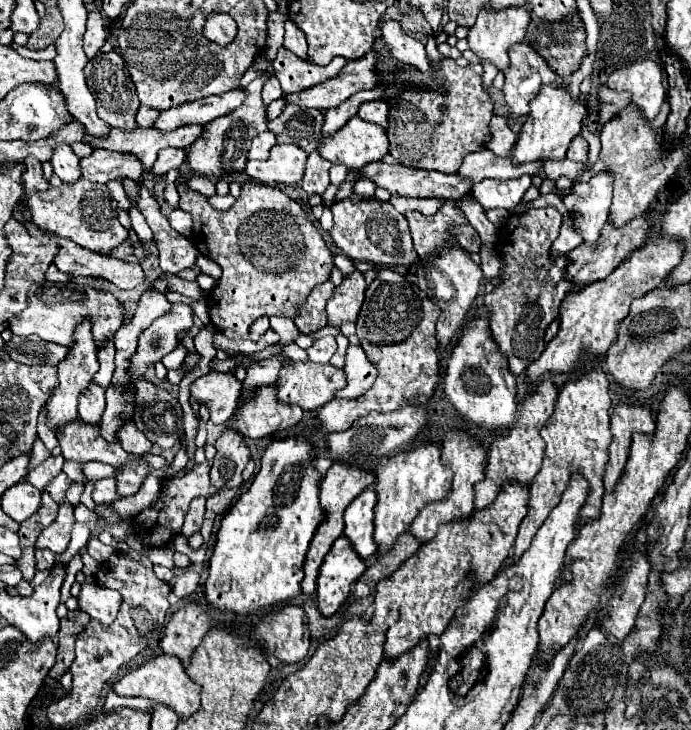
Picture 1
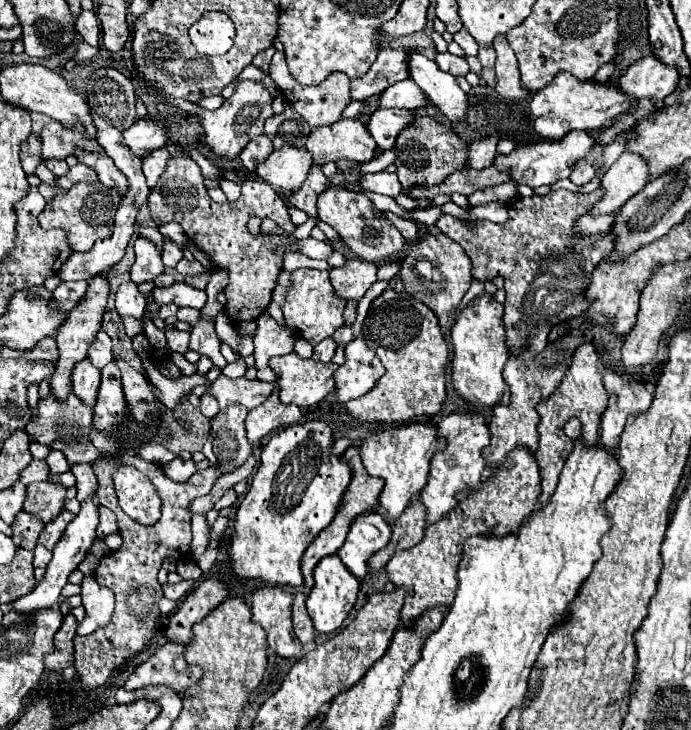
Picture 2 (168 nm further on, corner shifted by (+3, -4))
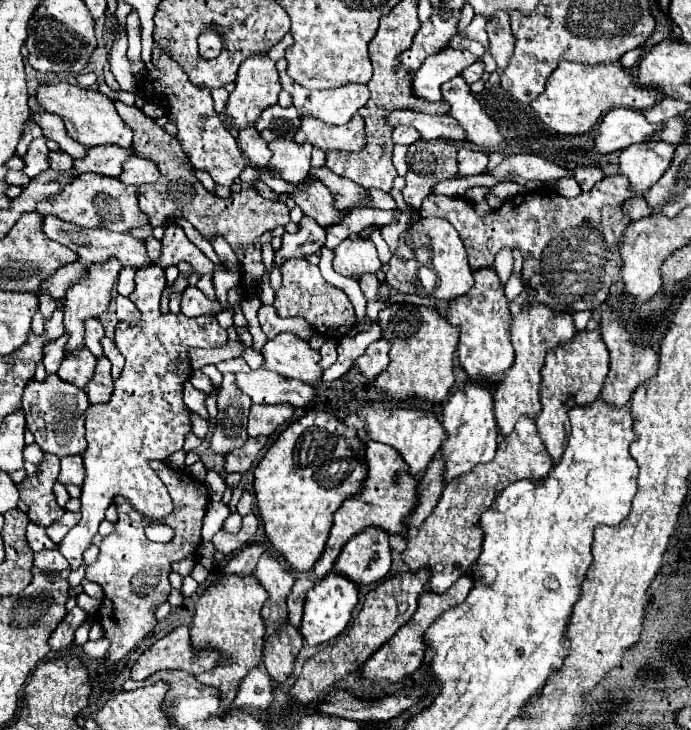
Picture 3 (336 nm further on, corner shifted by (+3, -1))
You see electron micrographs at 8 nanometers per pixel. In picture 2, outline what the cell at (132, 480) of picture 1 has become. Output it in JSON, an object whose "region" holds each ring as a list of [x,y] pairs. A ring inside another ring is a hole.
{"region":[[[123,454],[123,456],[111,456],[111,458],[101,456],[99,460],[95,460],[91,464],[91,468],[99,480],[99,490],[97,490],[99,504],[107,506],[109,510],[113,510],[117,514],[119,534],[123,538],[123,544],[119,550],[103,556],[99,562],[99,568],[95,570],[95,580],[101,586],[111,588],[117,596],[117,606],[115,606],[111,622],[105,628],[99,628],[97,632],[93,632],[91,636],[77,636],[73,640],[75,670],[77,670],[83,690],[93,690],[93,688],[105,684],[115,668],[119,668],[123,662],[127,662],[135,654],[143,652],[145,646],[155,638],[157,622],[161,616],[157,600],[163,592],[161,584],[157,582],[157,572],[165,558],[174,557],[182,558],[182,560],[188,558],[189,542],[191,542],[191,514],[189,514],[187,506],[193,498],[207,494],[217,480],[217,470],[209,466],[205,470],[195,472],[187,482],[177,484],[177,482],[169,480],[157,464],[147,462],[135,454]],[[123,464],[129,464],[133,468],[141,470],[143,474],[153,476],[151,482],[155,486],[155,492],[159,492],[159,498],[161,498],[161,518],[151,526],[143,526],[143,524],[135,522],[133,518],[129,518],[117,502],[113,474],[115,474],[115,468],[121,468]],[[143,588],[149,590],[149,596],[143,594],[143,598],[139,598],[139,592]]]}

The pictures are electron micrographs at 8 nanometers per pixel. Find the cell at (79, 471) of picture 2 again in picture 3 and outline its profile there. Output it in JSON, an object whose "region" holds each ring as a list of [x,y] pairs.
{"region":[[[75,455],[75,457],[63,457],[61,459],[61,471],[57,481],[63,485],[83,485],[85,479],[85,469],[83,469],[83,457]]]}

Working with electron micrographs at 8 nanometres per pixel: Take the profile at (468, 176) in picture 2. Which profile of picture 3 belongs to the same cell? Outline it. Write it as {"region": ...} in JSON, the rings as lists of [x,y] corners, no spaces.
{"region":[[[507,155],[507,159],[503,159],[503,163],[497,165],[491,175],[495,175],[497,179],[523,177],[525,181],[557,181],[563,177],[573,177],[573,171],[563,165],[551,163],[539,155]]]}

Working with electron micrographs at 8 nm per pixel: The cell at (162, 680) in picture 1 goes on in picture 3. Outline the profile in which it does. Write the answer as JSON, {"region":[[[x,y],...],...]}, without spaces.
{"region":[[[177,627],[163,639],[155,641],[133,665],[131,679],[143,681],[159,669],[183,669],[191,675],[199,675],[205,669],[213,669],[219,661],[219,651],[205,649],[201,655],[195,655],[189,627]]]}

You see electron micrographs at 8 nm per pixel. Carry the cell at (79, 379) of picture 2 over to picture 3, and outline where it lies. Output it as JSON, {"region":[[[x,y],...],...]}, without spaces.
{"region":[[[83,347],[83,349],[77,349],[75,353],[65,355],[57,375],[67,383],[85,389],[93,377],[95,363],[97,363],[97,359],[91,355],[91,351],[87,347]]]}

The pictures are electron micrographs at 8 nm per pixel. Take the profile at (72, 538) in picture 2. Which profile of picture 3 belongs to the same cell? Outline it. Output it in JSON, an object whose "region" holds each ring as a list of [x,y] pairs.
{"region":[[[149,265],[137,271],[135,275],[135,291],[129,295],[129,299],[137,305],[139,313],[141,313],[141,323],[137,325],[129,325],[129,323],[119,323],[115,327],[115,347],[119,349],[119,353],[125,357],[125,367],[121,371],[121,377],[115,379],[113,383],[113,395],[109,401],[99,403],[99,405],[89,405],[87,413],[85,413],[85,427],[87,427],[87,449],[83,453],[83,461],[85,461],[85,483],[83,483],[83,491],[81,491],[81,521],[63,537],[63,541],[59,543],[59,551],[63,557],[67,557],[71,569],[77,569],[83,561],[83,553],[85,549],[91,545],[93,535],[99,529],[99,523],[105,519],[105,509],[113,503],[113,497],[123,495],[127,499],[131,499],[133,507],[159,521],[165,519],[173,505],[171,505],[171,497],[163,485],[163,481],[155,475],[155,471],[151,469],[151,461],[165,461],[171,453],[183,449],[185,437],[191,431],[191,411],[189,407],[183,403],[183,385],[185,381],[191,377],[191,363],[189,363],[189,349],[191,347],[223,347],[227,343],[227,329],[223,329],[219,325],[216,317],[201,316],[187,317],[183,314],[167,315],[161,313],[161,293],[165,289],[165,271],[157,265]]]}

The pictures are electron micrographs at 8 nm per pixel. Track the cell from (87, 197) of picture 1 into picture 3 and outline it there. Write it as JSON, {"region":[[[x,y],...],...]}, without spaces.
{"region":[[[83,173],[75,177],[71,185],[59,191],[51,201],[43,201],[37,205],[37,211],[43,215],[57,215],[63,221],[75,223],[87,229],[109,229],[109,231],[131,231],[135,227],[149,225],[147,215],[139,209],[137,189],[133,185],[123,185],[115,177],[103,177],[99,173]]]}

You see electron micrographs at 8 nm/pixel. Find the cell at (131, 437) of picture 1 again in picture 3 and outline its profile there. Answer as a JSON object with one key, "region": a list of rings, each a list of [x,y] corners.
{"region":[[[105,357],[97,359],[93,379],[87,385],[89,403],[105,403],[113,393],[113,379],[111,379],[111,363]]]}

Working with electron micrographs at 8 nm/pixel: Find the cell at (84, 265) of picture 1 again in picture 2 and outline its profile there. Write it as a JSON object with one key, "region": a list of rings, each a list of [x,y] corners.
{"region":[[[175,282],[167,288],[153,288],[151,294],[153,294],[153,300],[157,306],[175,302],[177,306],[191,306],[191,308],[201,310],[207,302],[205,290],[197,290],[185,282]]]}

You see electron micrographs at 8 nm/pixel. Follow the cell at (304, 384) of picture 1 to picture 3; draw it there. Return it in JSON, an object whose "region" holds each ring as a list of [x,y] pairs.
{"region":[[[279,333],[277,337],[267,339],[261,349],[261,355],[263,369],[267,371],[275,371],[283,377],[299,379],[309,385],[321,379],[323,371],[319,367],[319,351],[311,349],[307,341],[295,337],[293,333]]]}

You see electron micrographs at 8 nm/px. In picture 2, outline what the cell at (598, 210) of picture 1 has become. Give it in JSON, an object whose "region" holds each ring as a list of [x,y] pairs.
{"region":[[[623,152],[617,162],[609,168],[609,172],[601,178],[601,188],[603,196],[591,208],[589,216],[601,216],[601,214],[611,214],[617,212],[631,196],[635,196],[643,186],[647,184],[647,164],[641,156]]]}

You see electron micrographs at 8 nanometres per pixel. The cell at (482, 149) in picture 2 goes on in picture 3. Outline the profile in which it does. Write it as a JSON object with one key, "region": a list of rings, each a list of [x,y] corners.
{"region":[[[461,147],[457,153],[457,163],[459,163],[459,175],[469,177],[469,175],[479,175],[485,173],[487,167],[487,153],[471,151],[467,147]]]}

